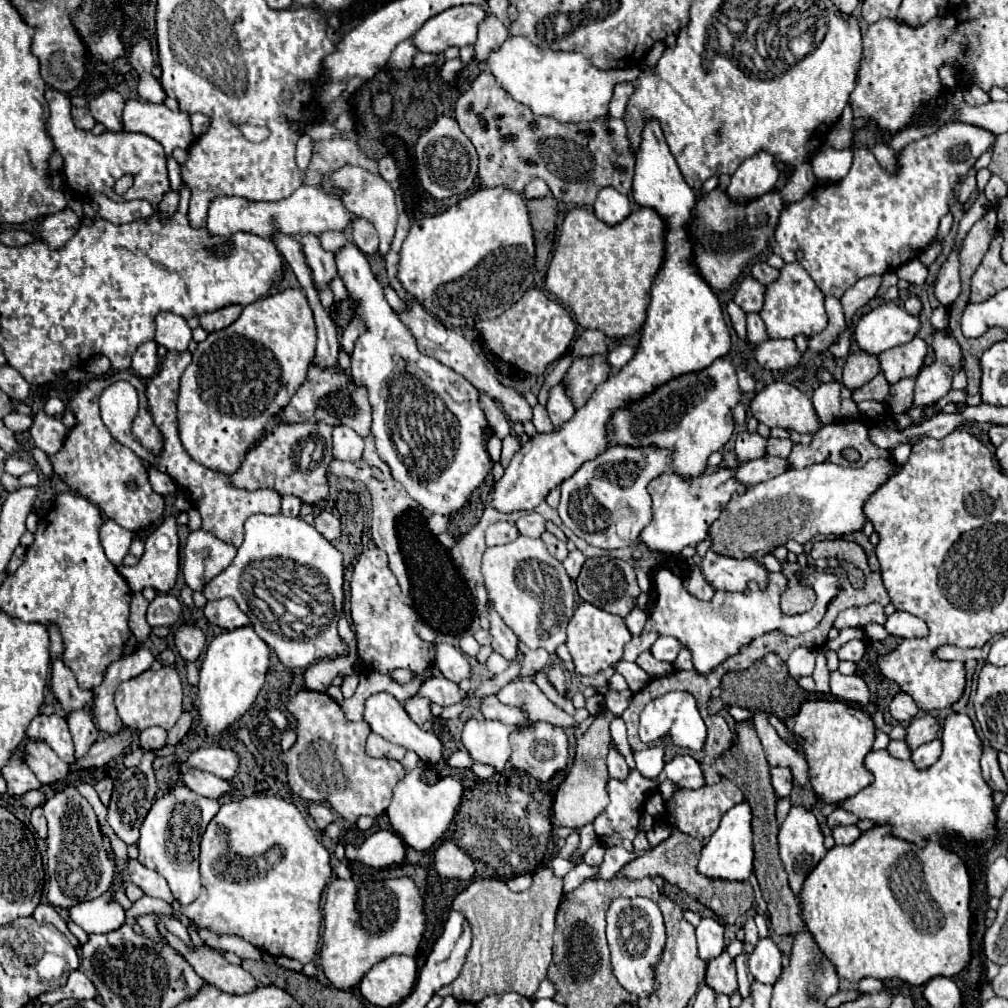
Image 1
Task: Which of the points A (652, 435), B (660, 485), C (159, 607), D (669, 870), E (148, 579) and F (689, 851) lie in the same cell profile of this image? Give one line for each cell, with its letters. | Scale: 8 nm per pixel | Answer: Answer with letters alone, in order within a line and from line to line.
A
B
C
D F
E

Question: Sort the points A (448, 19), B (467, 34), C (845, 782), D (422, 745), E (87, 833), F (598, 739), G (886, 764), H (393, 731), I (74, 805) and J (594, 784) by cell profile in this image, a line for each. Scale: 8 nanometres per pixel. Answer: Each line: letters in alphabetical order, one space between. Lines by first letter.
A B
C
D H
E I
F J
G

